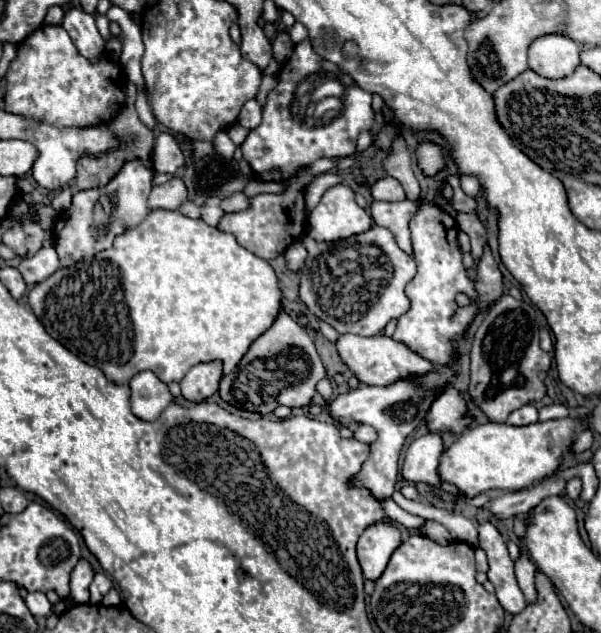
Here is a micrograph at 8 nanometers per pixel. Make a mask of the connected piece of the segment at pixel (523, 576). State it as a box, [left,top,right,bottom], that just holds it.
[514,551,536,603]

